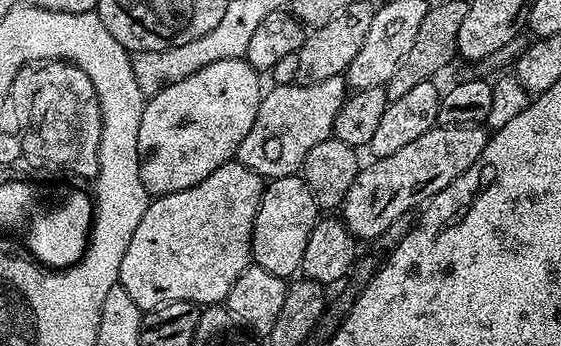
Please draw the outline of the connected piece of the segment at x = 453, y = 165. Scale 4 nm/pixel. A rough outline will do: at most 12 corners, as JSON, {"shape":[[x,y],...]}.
{"shape":[[436,126],[358,170],[339,208],[358,241],[467,173],[484,126]]}

